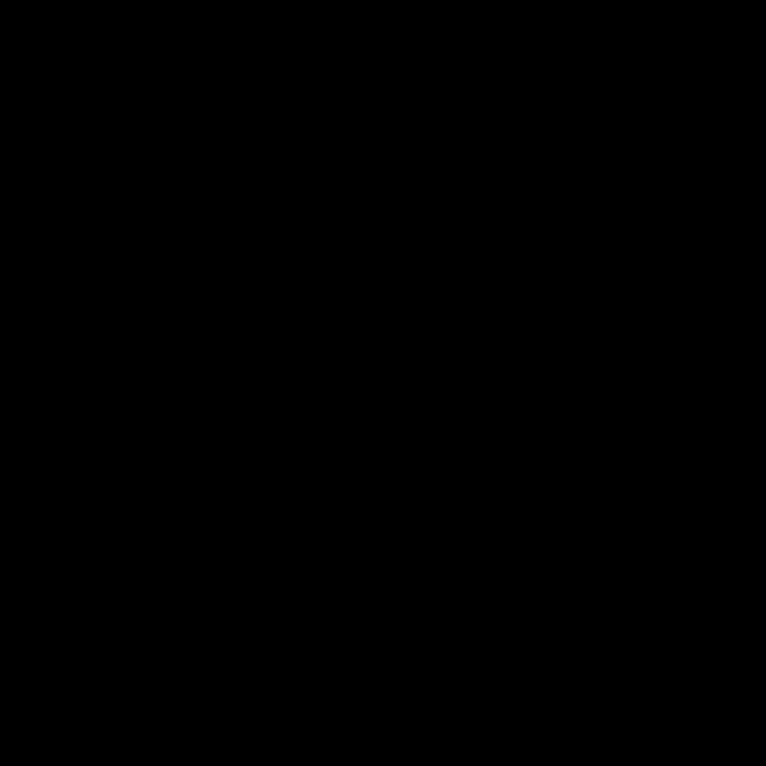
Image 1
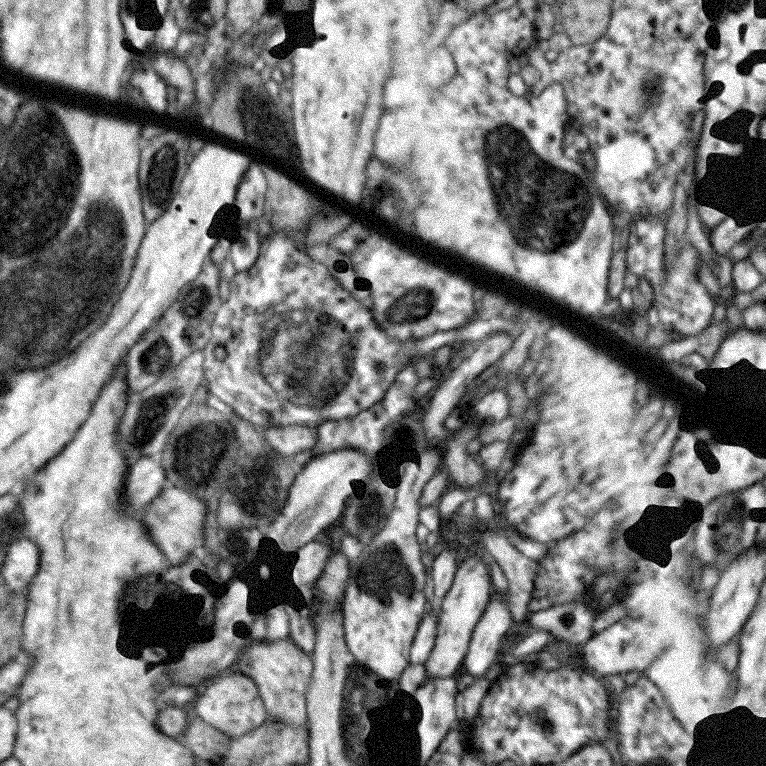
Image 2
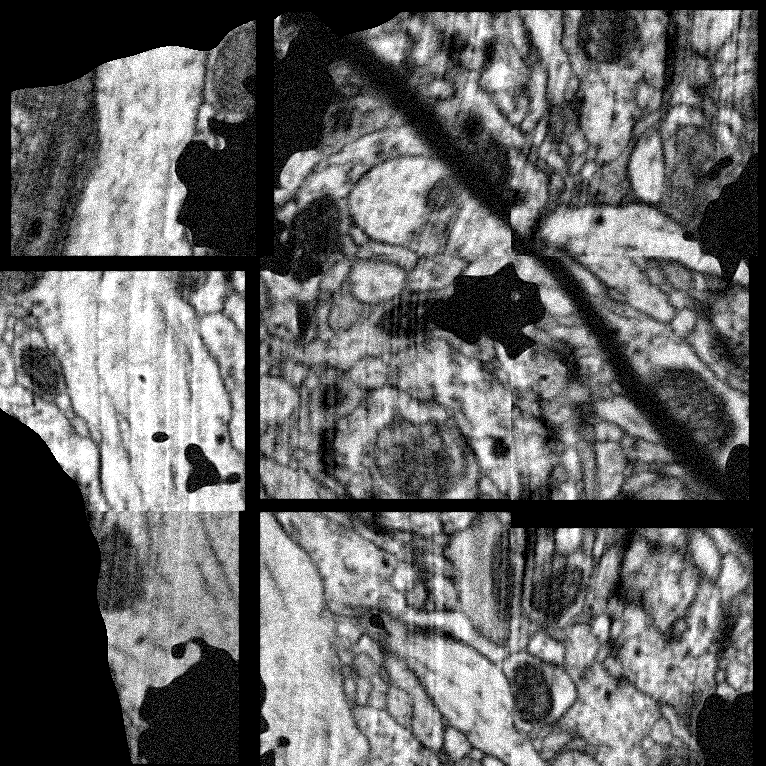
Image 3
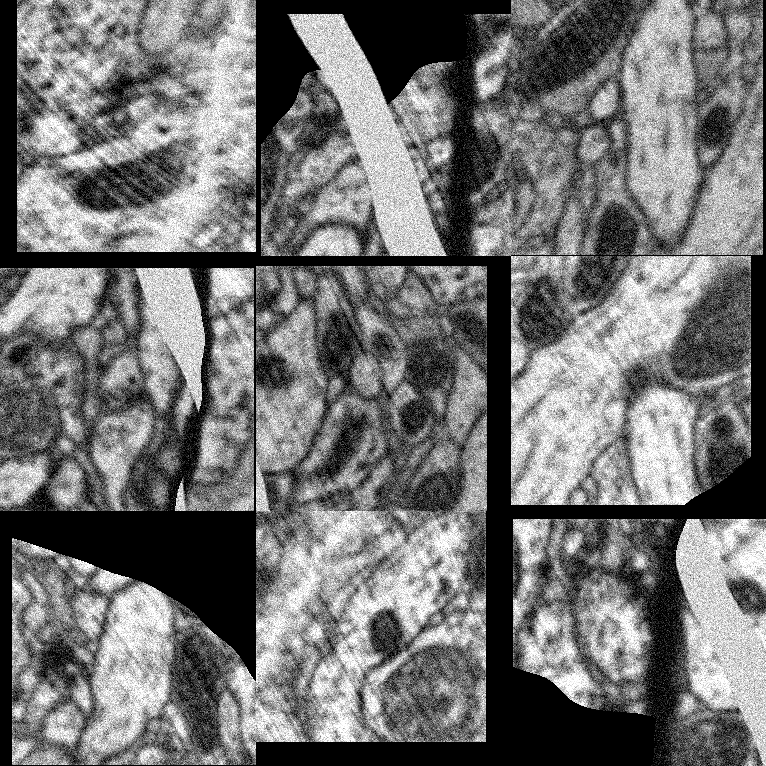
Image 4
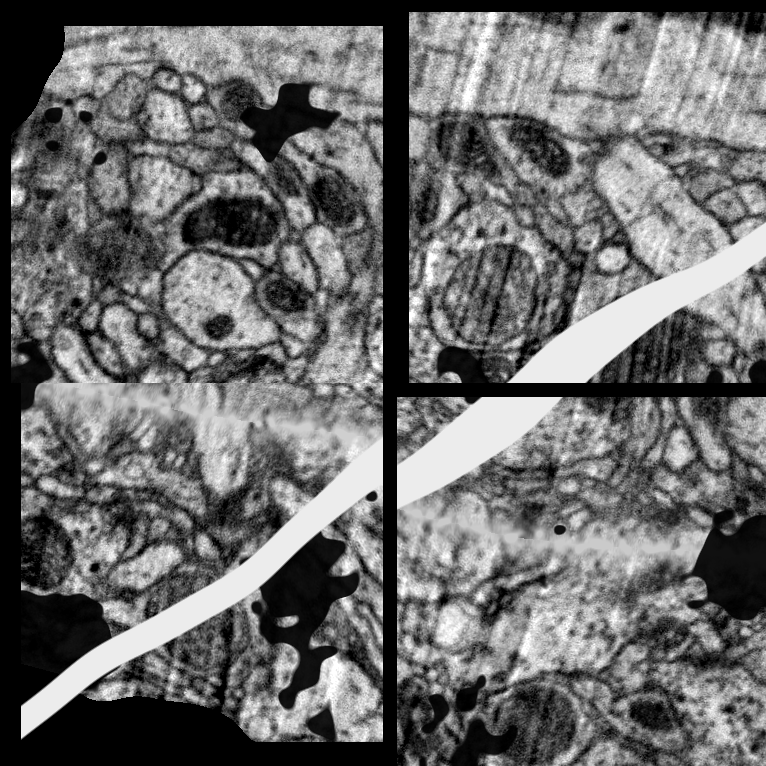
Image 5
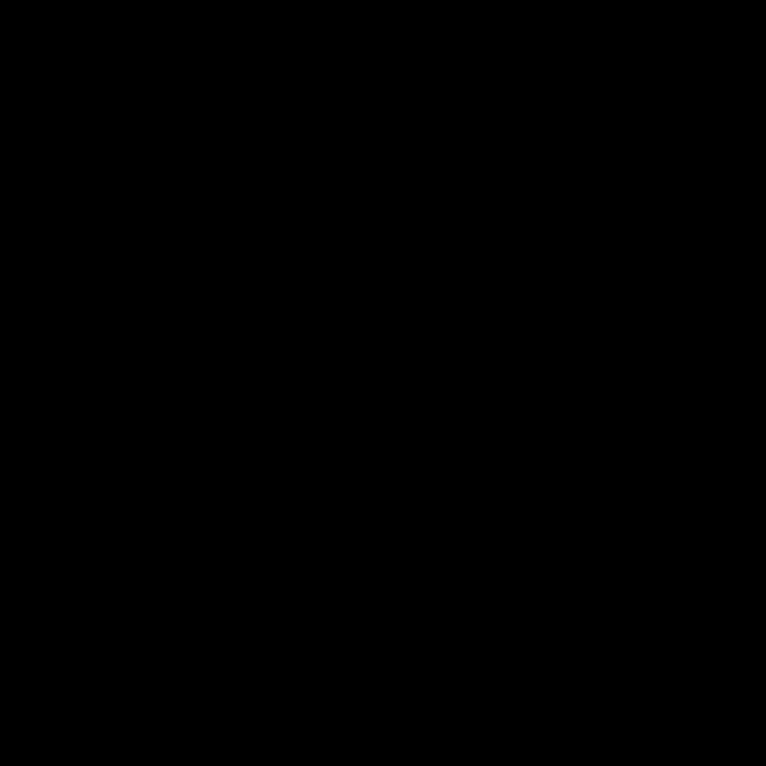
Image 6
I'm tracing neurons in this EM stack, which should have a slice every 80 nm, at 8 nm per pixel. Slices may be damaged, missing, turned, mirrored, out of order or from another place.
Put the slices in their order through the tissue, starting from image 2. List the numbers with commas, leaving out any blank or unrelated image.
2, 4, 5, 3

